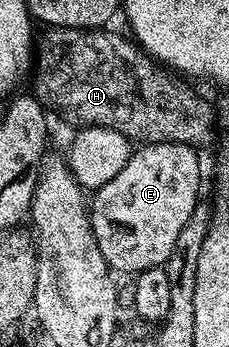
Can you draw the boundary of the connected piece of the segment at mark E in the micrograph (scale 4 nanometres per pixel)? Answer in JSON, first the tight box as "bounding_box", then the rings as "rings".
{"bounding_box":[89,142,201,275],"rings":[[[183,142],[142,144],[117,175],[92,194],[89,221],[93,224],[95,243],[99,243],[99,251],[103,251],[103,259],[110,270],[136,275],[164,266],[179,239],[179,231],[183,231],[187,219],[191,219],[199,204],[197,192],[201,189],[201,161],[197,153],[194,146]]]}

